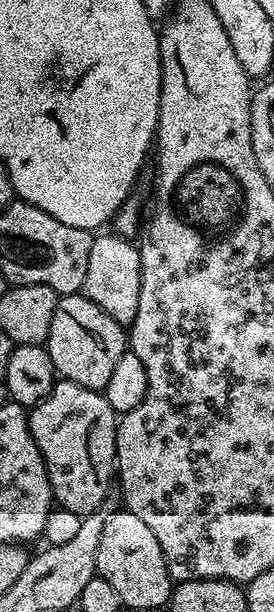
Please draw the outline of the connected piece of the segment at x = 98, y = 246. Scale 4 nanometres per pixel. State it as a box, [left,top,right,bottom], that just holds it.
[82,233,141,325]

